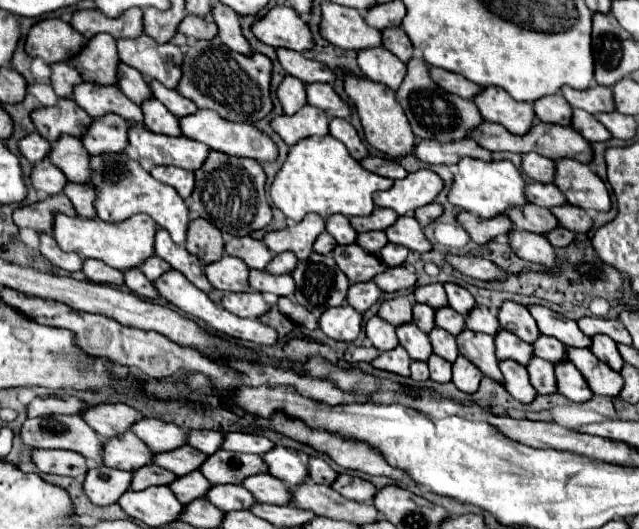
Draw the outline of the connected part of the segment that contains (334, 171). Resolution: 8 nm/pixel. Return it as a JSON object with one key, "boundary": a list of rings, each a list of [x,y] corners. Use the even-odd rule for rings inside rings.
{"boundary":[[[310,136],[308,140],[300,140],[300,144],[290,148],[290,154],[278,172],[270,196],[272,202],[294,222],[300,222],[308,212],[316,212],[322,218],[328,218],[332,214],[344,214],[348,218],[352,216],[370,216],[374,210],[372,194],[376,190],[388,190],[392,188],[390,178],[382,178],[378,174],[372,174],[356,162],[344,144],[340,144],[336,138],[328,136]]]}

